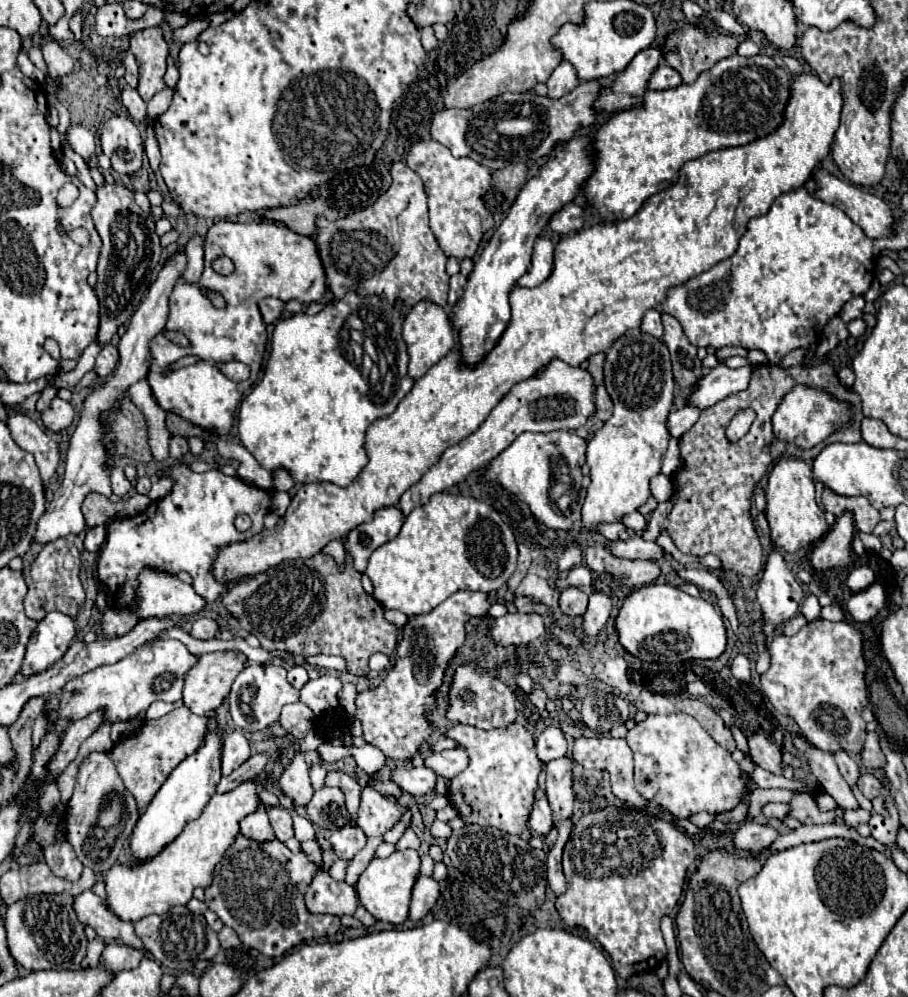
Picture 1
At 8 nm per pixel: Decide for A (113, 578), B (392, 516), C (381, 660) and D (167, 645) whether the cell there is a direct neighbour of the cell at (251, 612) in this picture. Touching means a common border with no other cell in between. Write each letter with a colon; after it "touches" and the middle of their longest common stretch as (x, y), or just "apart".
A: touches (230, 589)
B: touches (353, 562)
C: touches (372, 654)
D: apart

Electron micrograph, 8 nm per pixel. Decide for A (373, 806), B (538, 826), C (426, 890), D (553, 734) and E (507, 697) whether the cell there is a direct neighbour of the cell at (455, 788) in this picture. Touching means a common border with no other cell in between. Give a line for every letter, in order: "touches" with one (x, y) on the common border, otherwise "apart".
A: apart
B: touches (529, 817)
C: apart
D: touches (536, 752)
E: touches (483, 728)

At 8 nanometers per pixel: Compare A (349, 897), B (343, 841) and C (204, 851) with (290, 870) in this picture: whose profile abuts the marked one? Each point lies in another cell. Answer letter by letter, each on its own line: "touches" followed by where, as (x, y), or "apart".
A: touches (306, 903)
B: apart
C: touches (220, 861)

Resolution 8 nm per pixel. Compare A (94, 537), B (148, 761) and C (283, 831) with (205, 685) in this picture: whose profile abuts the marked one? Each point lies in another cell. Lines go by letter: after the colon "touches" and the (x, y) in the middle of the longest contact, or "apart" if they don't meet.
A: apart
B: touches (194, 712)
C: apart

